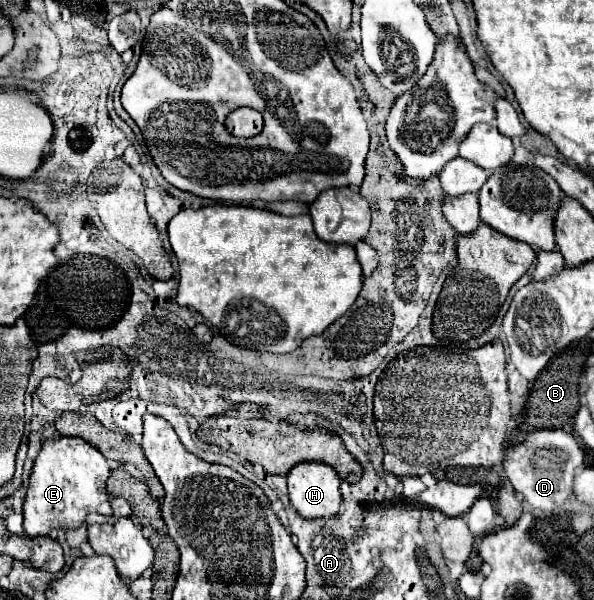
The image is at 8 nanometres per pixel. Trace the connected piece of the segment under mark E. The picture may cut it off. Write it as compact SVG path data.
M79 437L47 439L33 463L29 489L23 501L23 529L29 537L47 535L51 529L77 529L89 513L111 515L105 481L111 473L109 461Z

